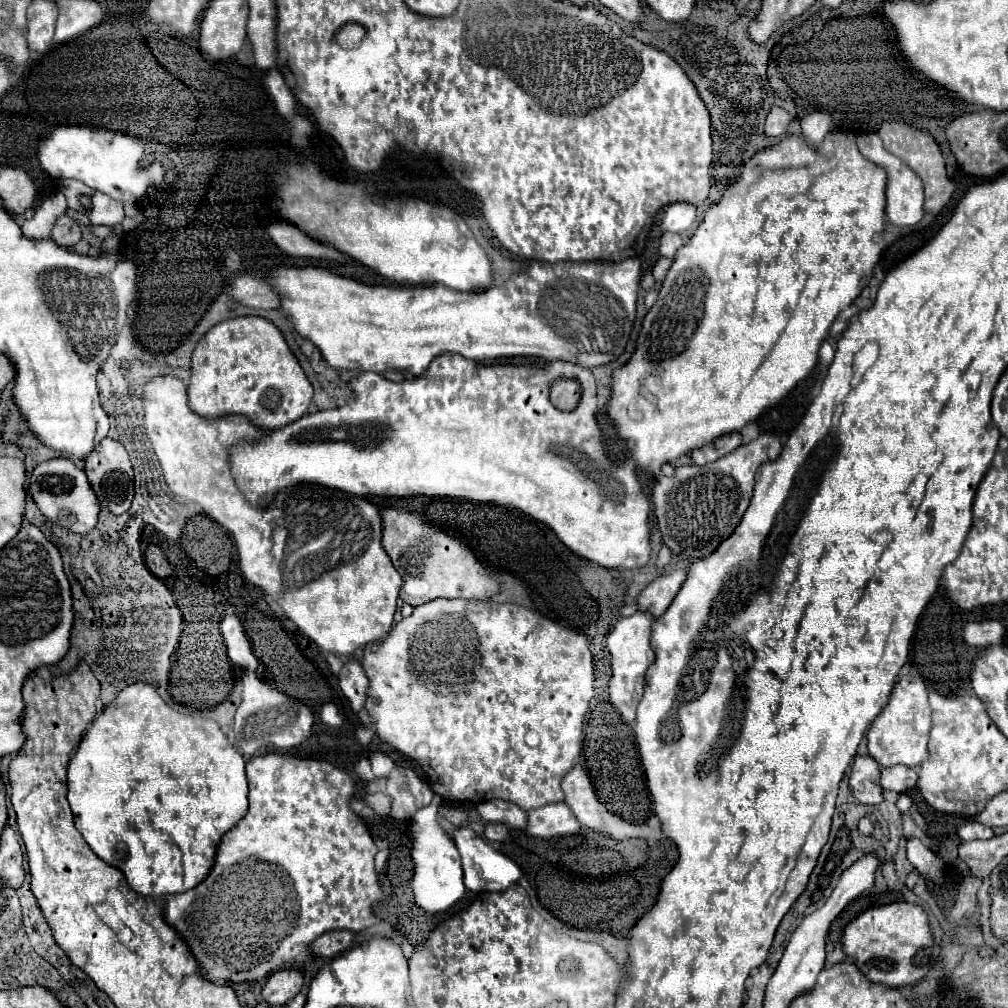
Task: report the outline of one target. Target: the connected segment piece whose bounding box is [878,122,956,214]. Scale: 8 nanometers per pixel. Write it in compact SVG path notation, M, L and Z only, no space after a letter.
M884 122L878 130L878 136L882 138L884 148L890 154L898 156L902 162L906 162L922 178L924 194L926 194L926 212L938 214L948 204L948 200L952 198L952 192L956 188L956 184L946 174L946 160L940 152L938 142L928 132L922 132L906 122Z

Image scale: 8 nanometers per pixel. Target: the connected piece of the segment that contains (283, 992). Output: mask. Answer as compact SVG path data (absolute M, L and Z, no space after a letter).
M280 968L266 982L262 996L268 1004L280 1006L292 1000L302 990L302 984L304 984L304 974L300 968Z

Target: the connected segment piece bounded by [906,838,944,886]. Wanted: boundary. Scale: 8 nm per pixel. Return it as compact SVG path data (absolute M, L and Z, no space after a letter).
M908 838L906 852L908 852L908 860L912 862L912 866L918 868L924 878L932 880L936 886L942 884L944 862L930 848L926 848L918 838Z

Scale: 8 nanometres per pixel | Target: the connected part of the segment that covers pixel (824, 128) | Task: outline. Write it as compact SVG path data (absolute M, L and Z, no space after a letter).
M814 112L814 114L808 114L804 120L802 120L802 134L804 138L812 144L812 146L820 146L824 136L834 128L834 122L828 114L824 112Z

